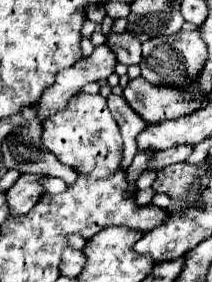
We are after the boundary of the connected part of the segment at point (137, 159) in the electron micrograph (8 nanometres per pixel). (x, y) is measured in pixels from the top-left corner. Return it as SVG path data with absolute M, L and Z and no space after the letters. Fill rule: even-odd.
M143 151L137 152L135 155L131 166L127 169L127 197L131 195L135 195L133 191L135 191L135 182L137 181L138 177L145 171L148 162L151 160L152 156L155 154L154 151Z

